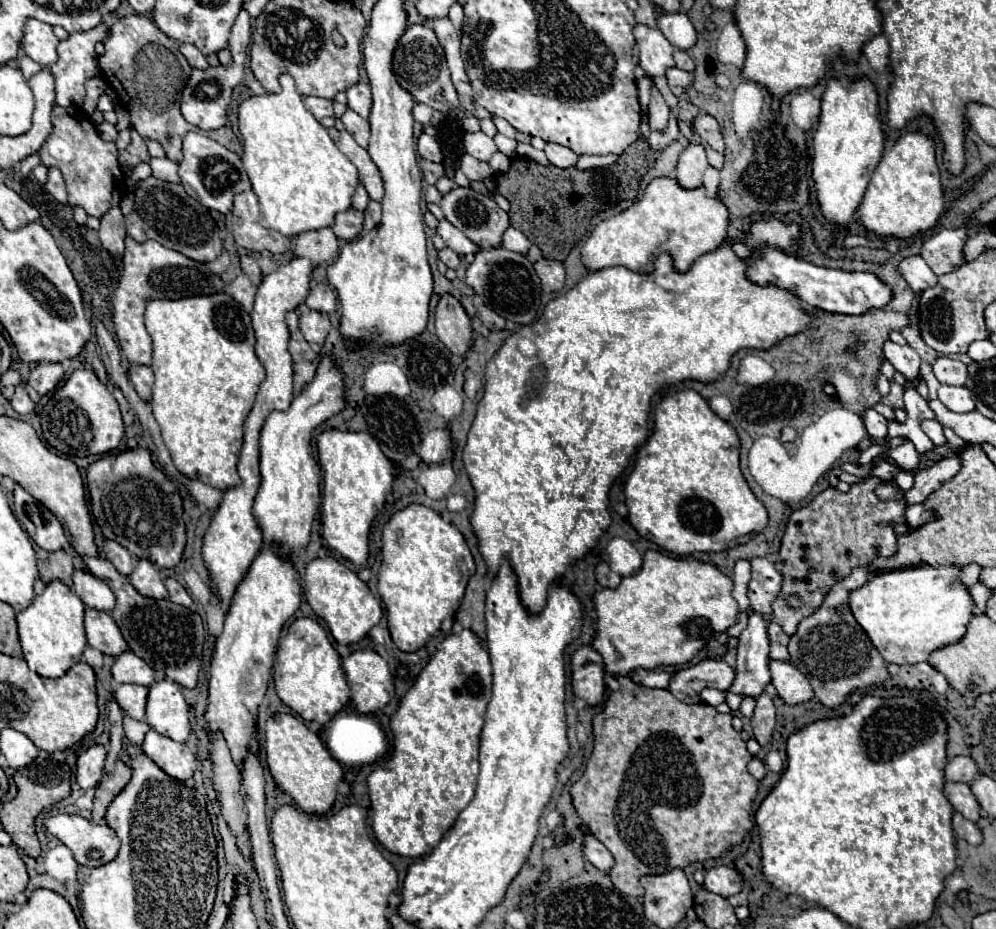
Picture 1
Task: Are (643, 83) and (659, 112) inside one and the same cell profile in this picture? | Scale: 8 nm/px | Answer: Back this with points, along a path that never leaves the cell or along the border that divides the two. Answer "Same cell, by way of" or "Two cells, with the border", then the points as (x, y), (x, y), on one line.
Two cells, with the border (647, 113), (649, 102), (651, 101), (651, 90), (654, 85)

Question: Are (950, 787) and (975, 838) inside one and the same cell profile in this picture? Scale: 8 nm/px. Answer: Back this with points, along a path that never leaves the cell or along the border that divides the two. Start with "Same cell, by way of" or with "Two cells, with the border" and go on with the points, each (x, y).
Two cells, with the border (954, 811), (960, 812), (965, 818), (967, 818), (967, 820), (979, 824)

